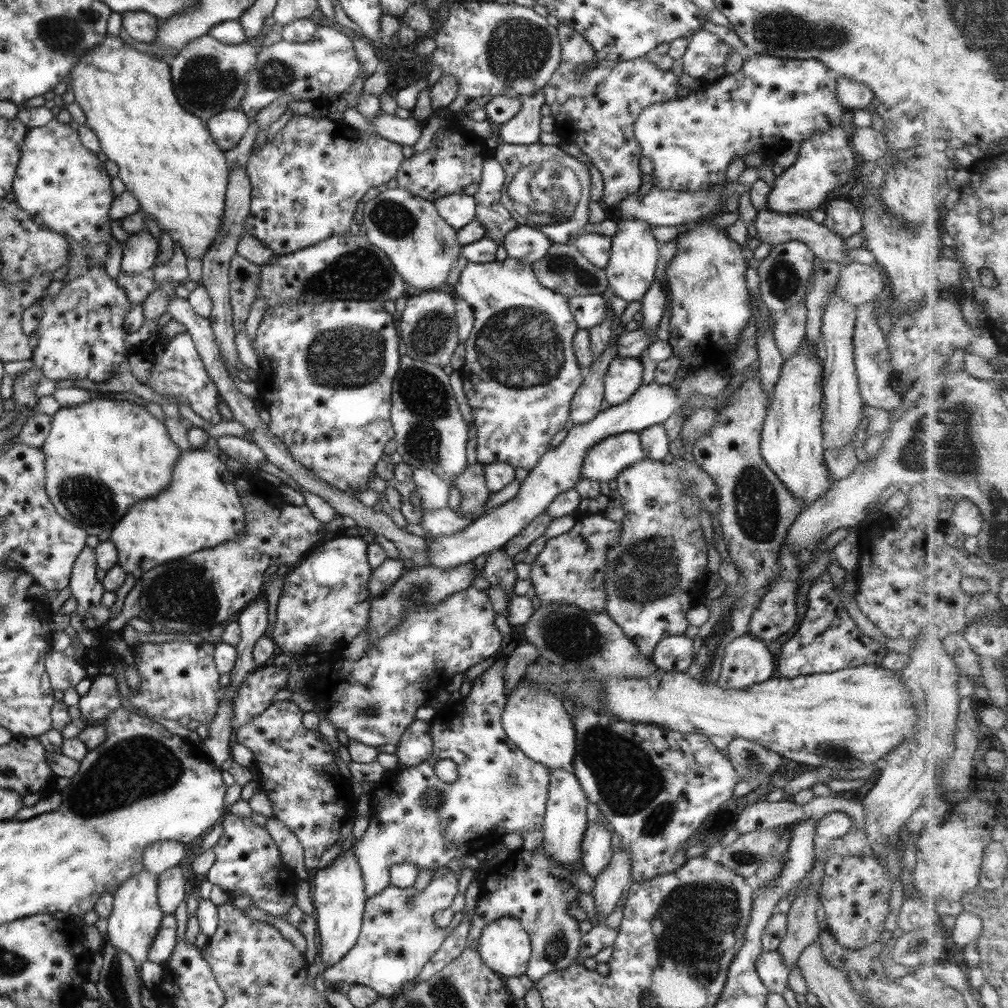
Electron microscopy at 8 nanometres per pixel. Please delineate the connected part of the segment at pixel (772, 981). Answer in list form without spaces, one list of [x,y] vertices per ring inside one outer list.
[[[775,951],[762,952],[756,961],[756,973],[769,993],[780,994],[787,988],[788,968]]]

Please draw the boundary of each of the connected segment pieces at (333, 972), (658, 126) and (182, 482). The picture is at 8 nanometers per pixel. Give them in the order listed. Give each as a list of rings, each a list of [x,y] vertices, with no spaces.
[[[447,867],[437,868],[432,873],[429,884],[421,891],[415,891],[415,888],[395,888],[389,885],[385,890],[381,890],[377,896],[371,896],[364,905],[362,915],[362,924],[360,926],[359,936],[354,946],[339,959],[335,964],[329,965],[322,973],[324,982],[345,984],[346,988],[351,985],[361,985],[374,990],[379,997],[392,998],[393,995],[405,986],[407,982],[411,982],[420,971],[420,968],[433,956],[443,943],[447,936],[451,935],[454,928],[463,920],[461,912],[455,912],[451,923],[446,928],[435,926],[432,920],[434,912],[444,911],[453,901],[457,892],[458,880],[453,872]]]
[[[753,54],[739,70],[723,74],[703,90],[691,90],[687,96],[650,104],[641,109],[632,124],[641,156],[653,164],[650,175],[655,189],[697,192],[727,180],[725,170],[733,160],[763,152],[769,163],[791,142],[801,144],[814,132],[841,126],[844,106],[838,101],[833,72],[814,59],[789,60],[767,54]]]
[[[194,449],[189,452],[181,452],[177,463],[173,465],[171,475],[171,486],[168,486],[155,498],[133,504],[133,508],[129,508],[129,512],[111,530],[109,541],[115,544],[118,554],[116,564],[136,580],[150,568],[159,566],[167,560],[183,558],[195,550],[229,543],[243,533],[244,508],[234,485],[234,476],[223,465],[223,461],[220,460],[216,451],[203,452]]]

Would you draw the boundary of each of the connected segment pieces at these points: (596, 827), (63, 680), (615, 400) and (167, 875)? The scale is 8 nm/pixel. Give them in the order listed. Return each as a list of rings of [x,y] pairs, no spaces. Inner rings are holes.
[[[589,821],[580,844],[580,862],[593,880],[609,864],[612,851],[609,847],[611,830],[595,821]]]
[[[49,652],[44,660],[44,670],[54,691],[67,690],[79,681],[88,679],[85,667],[63,652]]]
[[[616,356],[603,379],[603,400],[611,406],[627,401],[642,385],[642,365],[639,358]]]
[[[176,864],[157,876],[157,905],[163,915],[173,915],[185,898],[185,880],[181,866]]]

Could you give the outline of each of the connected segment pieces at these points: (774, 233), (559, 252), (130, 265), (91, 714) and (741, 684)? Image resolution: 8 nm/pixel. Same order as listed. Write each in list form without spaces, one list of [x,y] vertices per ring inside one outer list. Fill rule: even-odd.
[[[759,211],[756,214],[755,220],[751,222],[752,230],[755,230],[756,236],[763,244],[781,244],[782,242],[797,241],[804,242],[807,248],[814,254],[819,261],[833,261],[839,263],[841,266],[851,262],[845,260],[845,255],[849,249],[843,247],[844,240],[831,232],[822,223],[815,223],[809,218],[801,217],[800,214],[781,214],[775,211]]]
[[[552,243],[539,260],[530,263],[530,267],[534,279],[543,288],[563,296],[600,295],[608,288],[604,268],[593,266],[571,243]]]
[[[147,228],[128,237],[121,245],[120,272],[149,274],[157,256],[158,243]]]
[[[99,674],[98,678],[91,680],[88,691],[78,698],[77,708],[81,718],[99,720],[119,706],[119,692],[115,679],[111,676]]]
[[[748,632],[728,644],[721,659],[717,687],[737,690],[769,680],[774,674],[773,658],[766,644]]]

